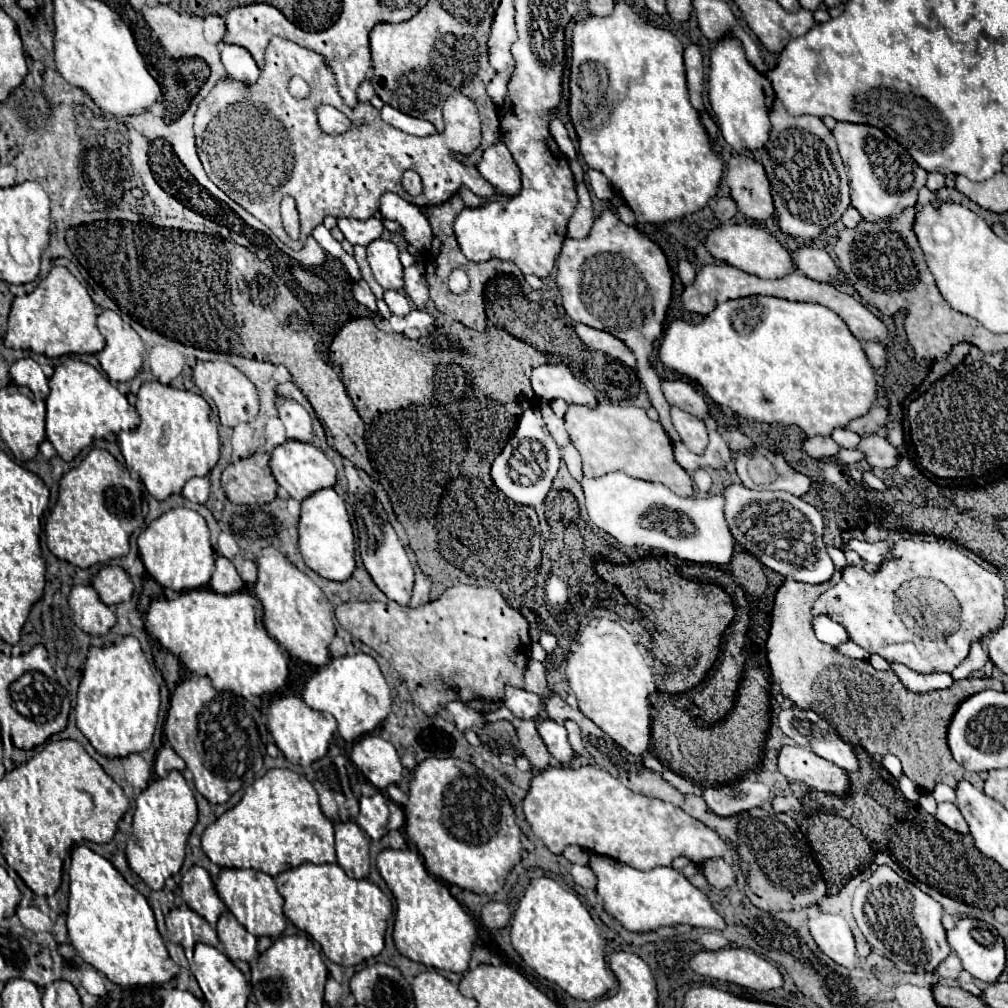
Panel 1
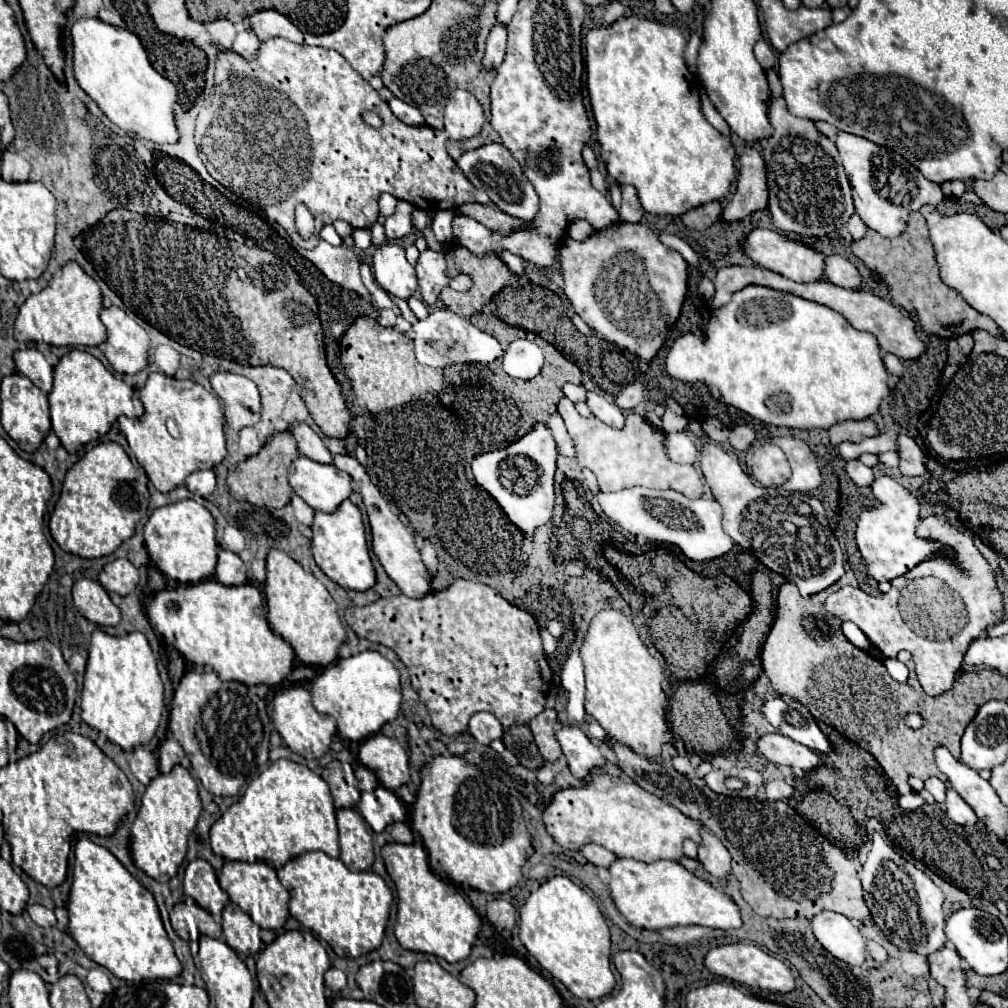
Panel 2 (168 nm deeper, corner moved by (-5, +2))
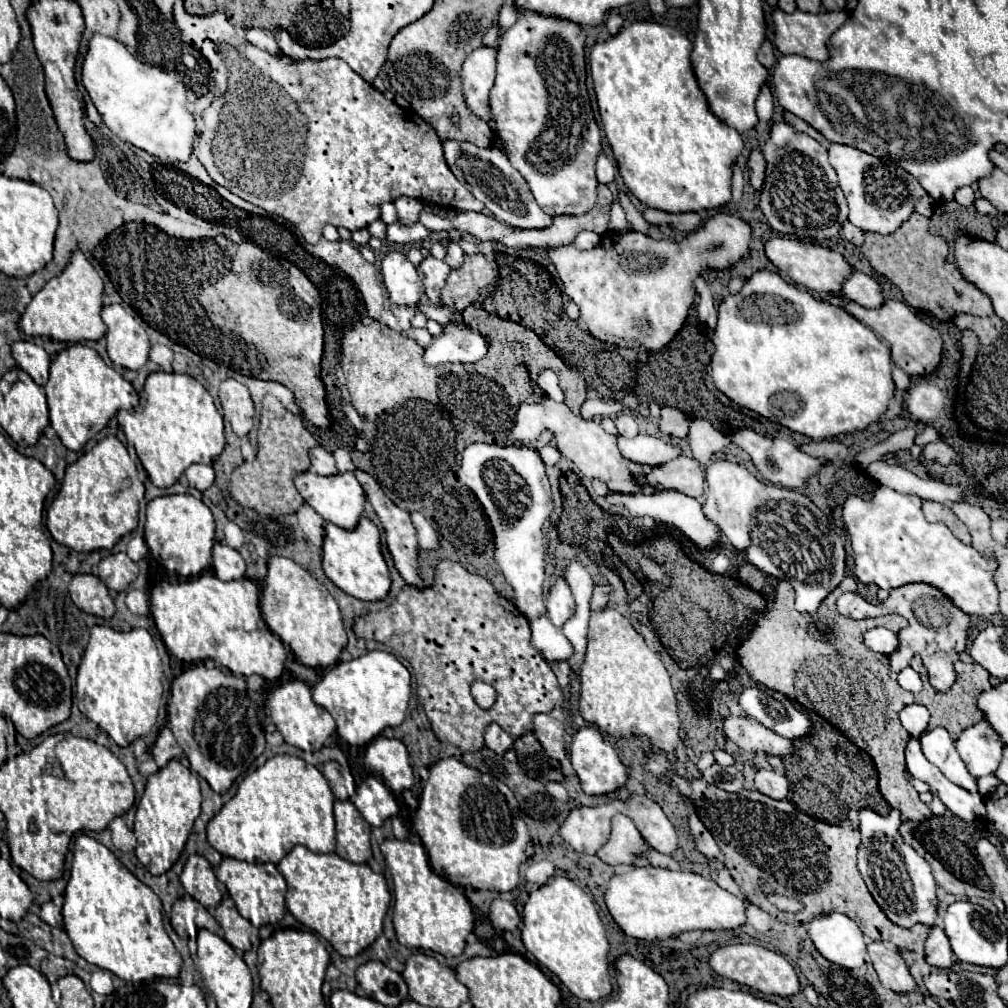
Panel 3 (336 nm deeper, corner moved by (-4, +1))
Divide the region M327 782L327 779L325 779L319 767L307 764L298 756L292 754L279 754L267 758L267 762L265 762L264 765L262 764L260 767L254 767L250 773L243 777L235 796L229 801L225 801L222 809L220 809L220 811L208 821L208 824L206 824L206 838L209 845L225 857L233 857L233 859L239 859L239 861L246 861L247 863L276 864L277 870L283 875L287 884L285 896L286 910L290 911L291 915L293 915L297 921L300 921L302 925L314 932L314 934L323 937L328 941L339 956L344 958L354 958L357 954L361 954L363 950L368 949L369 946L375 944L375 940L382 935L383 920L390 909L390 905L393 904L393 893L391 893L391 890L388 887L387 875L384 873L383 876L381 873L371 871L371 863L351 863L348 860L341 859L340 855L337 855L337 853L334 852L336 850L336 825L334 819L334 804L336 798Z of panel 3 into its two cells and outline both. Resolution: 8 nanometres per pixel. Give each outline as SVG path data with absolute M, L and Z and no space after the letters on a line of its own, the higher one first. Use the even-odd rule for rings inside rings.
M279 754L267 758L265 764L254 767L239 784L235 796L225 801L222 809L206 824L206 838L225 857L247 863L278 864L296 845L303 845L313 853L333 853L336 850L334 797L327 779L319 767L307 764L292 754Z
M296 845L276 864L287 884L286 910L314 934L328 941L344 958L354 958L375 944L383 933L384 917L393 904L387 875L371 871L371 866L371 863L351 863L335 852L313 853L303 845Z

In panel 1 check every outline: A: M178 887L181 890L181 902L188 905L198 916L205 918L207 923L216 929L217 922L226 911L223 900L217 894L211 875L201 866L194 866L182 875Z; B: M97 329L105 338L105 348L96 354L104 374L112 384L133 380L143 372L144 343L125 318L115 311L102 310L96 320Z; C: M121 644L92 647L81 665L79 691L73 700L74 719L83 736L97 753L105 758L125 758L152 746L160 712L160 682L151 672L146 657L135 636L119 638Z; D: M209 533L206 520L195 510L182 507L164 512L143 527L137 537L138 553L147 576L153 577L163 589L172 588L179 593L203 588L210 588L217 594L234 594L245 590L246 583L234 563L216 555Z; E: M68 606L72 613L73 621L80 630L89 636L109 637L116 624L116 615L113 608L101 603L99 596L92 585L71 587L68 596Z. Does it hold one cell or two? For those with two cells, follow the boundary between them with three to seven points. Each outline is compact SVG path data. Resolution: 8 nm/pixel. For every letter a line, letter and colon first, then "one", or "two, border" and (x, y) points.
A: one
B: one
C: one
D: two, border (216, 555), (214, 558), (214, 569), (208, 581), (209, 587)
E: one

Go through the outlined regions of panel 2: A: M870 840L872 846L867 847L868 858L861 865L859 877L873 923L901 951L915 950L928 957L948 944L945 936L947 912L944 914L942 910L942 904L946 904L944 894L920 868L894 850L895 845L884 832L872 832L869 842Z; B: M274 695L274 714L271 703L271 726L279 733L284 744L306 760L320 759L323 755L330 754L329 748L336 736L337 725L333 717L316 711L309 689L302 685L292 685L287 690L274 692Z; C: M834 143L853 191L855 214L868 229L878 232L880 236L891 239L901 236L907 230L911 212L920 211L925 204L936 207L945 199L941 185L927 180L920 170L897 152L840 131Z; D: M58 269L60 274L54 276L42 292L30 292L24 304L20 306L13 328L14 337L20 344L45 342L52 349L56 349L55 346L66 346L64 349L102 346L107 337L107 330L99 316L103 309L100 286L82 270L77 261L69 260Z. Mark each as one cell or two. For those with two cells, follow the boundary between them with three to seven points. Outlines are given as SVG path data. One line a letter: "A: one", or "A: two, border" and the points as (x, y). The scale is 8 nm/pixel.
A: one
B: one
C: one
D: one

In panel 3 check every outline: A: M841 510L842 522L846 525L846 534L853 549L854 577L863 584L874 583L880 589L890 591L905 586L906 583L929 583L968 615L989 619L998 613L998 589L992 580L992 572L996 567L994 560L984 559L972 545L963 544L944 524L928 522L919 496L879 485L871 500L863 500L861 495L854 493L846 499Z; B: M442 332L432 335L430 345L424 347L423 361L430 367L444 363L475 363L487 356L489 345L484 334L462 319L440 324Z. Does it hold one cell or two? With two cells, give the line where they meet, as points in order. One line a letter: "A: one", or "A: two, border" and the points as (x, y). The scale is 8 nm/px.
A: one
B: one

